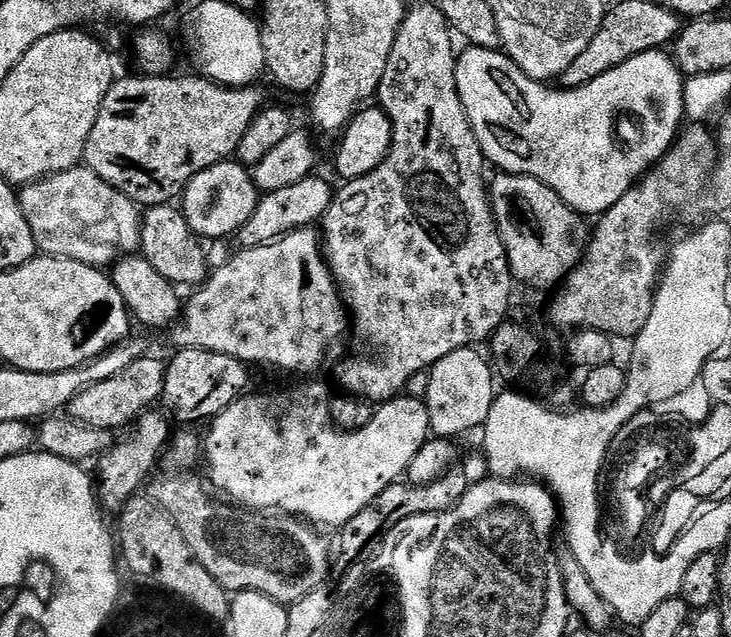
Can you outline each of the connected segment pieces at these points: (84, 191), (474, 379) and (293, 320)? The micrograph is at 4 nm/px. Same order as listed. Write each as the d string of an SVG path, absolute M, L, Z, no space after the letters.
M77 166L69 172L25 184L18 195L36 247L45 256L61 256L93 266L111 266L126 254L141 251L141 209L126 194L102 182L102 178L87 166Z
M459 348L429 369L428 392L424 399L431 420L431 433L441 439L455 439L466 432L481 429L496 395L494 372L489 361L477 349Z
M315 227L289 232L275 244L237 251L193 292L196 293L186 300L182 315L170 332L177 349L201 348L243 360L248 366L269 364L288 372L312 372L327 358L328 351L350 332L350 313L324 258L322 236Z

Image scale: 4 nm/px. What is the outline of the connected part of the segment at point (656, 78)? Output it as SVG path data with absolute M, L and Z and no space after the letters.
M468 46L465 49L465 52L461 51L456 57L458 94L466 114L470 118L472 129L478 138L480 148L484 152L485 161L489 165L497 164L500 167L497 169L504 174L538 178L543 184L555 190L571 208L585 217L596 218L606 210L610 210L610 206L614 206L614 202L618 202L618 198L622 198L628 193L632 189L632 185L637 183L657 160L662 159L668 153L681 135L682 125L686 120L684 110L686 77L667 51L657 50L646 54L638 54L626 62L622 62L622 66L614 66L614 70L606 70L606 74L602 74L602 78L594 78L594 82L590 82L586 86L560 88L557 91L556 100L552 100L552 92L548 89L551 87L547 83L529 78L503 51L496 48L478 48L475 46Z

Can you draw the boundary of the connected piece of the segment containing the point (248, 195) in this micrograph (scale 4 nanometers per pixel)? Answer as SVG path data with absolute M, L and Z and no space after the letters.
M229 158L202 170L184 187L182 211L190 230L205 241L228 240L250 222L250 214L254 214L261 195L253 173L245 165Z

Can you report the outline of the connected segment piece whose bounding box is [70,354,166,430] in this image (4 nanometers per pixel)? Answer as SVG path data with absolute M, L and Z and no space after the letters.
M145 354L122 374L114 378L106 378L106 382L92 384L82 394L78 394L70 405L70 414L78 422L86 422L95 428L124 430L135 421L137 416L149 411L155 400L159 401L164 394L166 382L166 364L162 359L155 360L151 354Z

